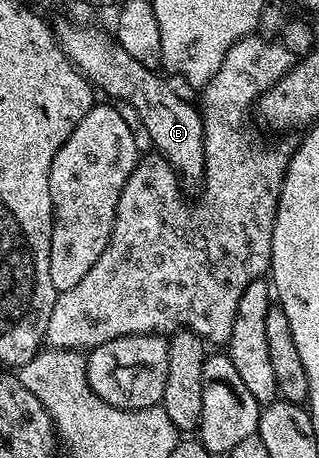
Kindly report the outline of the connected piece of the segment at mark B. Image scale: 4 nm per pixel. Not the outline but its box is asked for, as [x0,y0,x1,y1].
[54,18,205,185]

